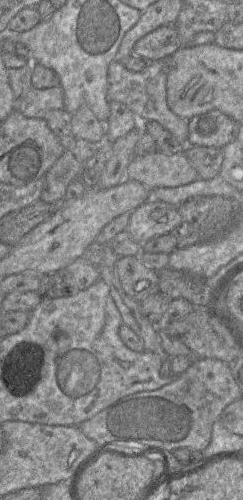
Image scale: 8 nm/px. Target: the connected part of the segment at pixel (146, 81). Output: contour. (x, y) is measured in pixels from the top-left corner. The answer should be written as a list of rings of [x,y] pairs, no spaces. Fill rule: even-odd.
[[[168,59],[149,62],[142,71],[130,71],[118,60],[108,67],[107,100],[118,101],[126,105],[140,122],[156,121],[166,128],[181,144],[187,144],[187,121],[174,114],[167,104],[166,82]]]

